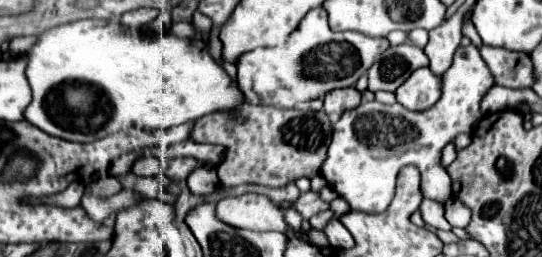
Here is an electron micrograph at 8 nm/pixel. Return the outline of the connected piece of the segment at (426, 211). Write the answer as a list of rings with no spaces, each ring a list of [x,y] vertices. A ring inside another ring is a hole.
[[[424,198],[420,204],[419,211],[425,224],[433,226],[436,229],[444,229],[444,231],[452,229],[444,218],[445,209],[443,204]]]

